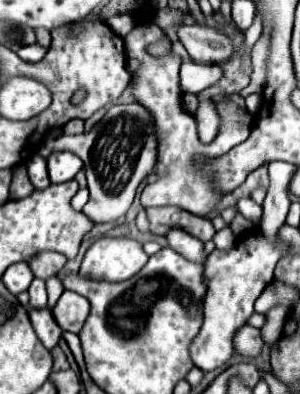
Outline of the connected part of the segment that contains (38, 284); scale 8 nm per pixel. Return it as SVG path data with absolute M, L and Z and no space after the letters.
M33 279L29 287L29 307L33 309L43 309L47 307L47 291L45 291L45 281L43 279Z

